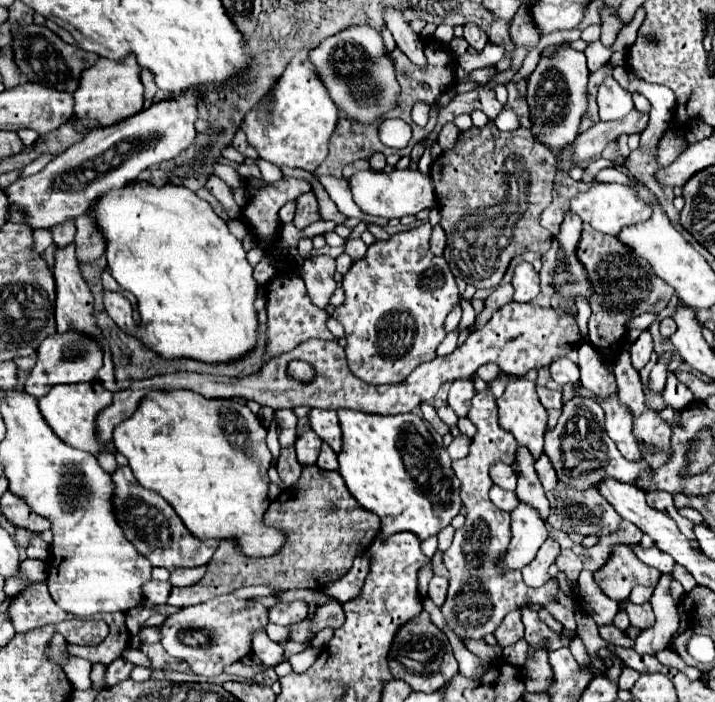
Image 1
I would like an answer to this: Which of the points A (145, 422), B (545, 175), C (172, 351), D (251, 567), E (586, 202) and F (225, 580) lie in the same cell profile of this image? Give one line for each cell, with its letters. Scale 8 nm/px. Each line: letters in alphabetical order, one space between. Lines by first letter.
A
B
C
D F
E

